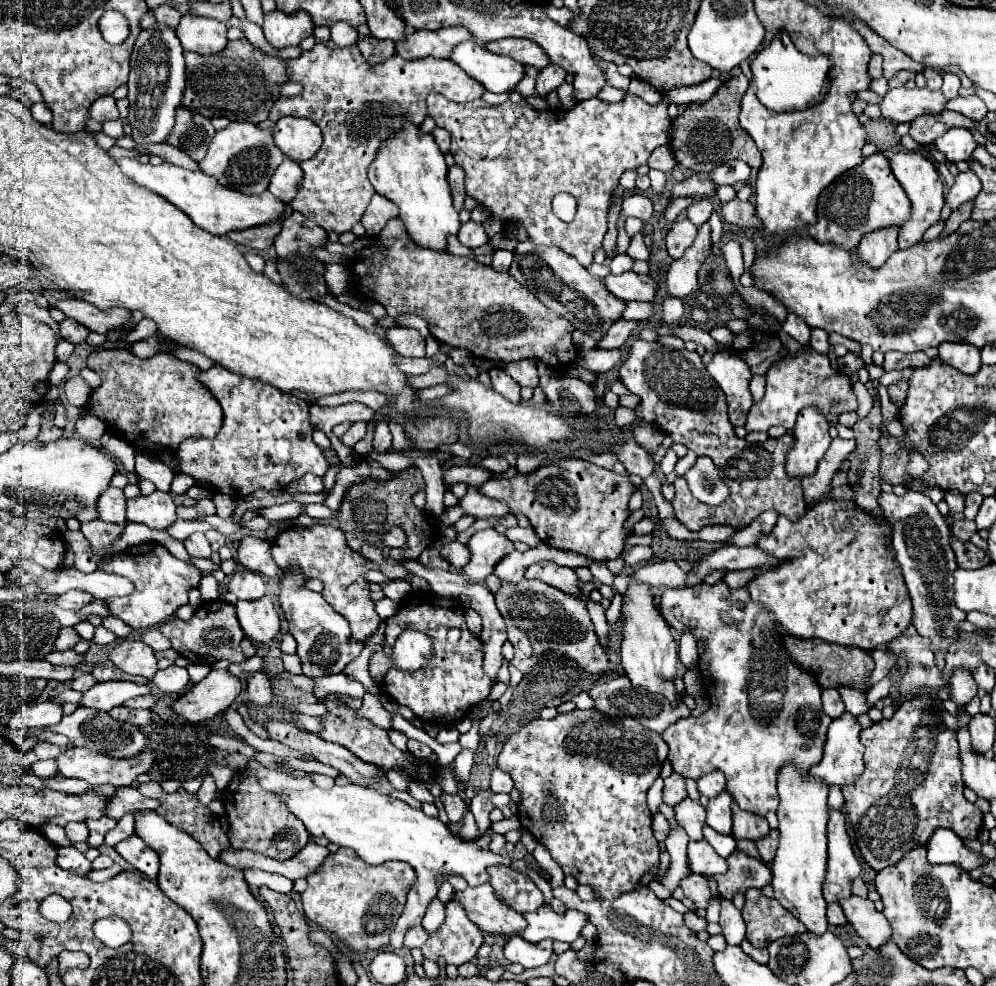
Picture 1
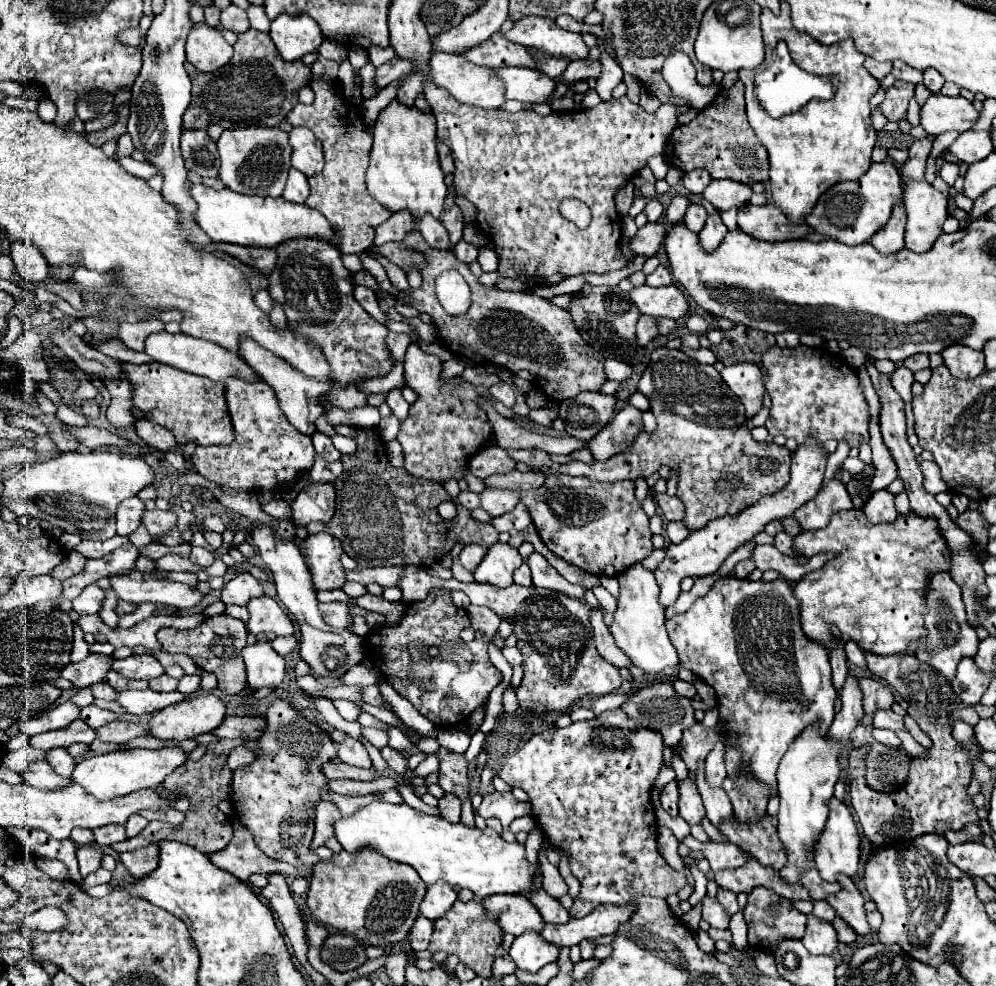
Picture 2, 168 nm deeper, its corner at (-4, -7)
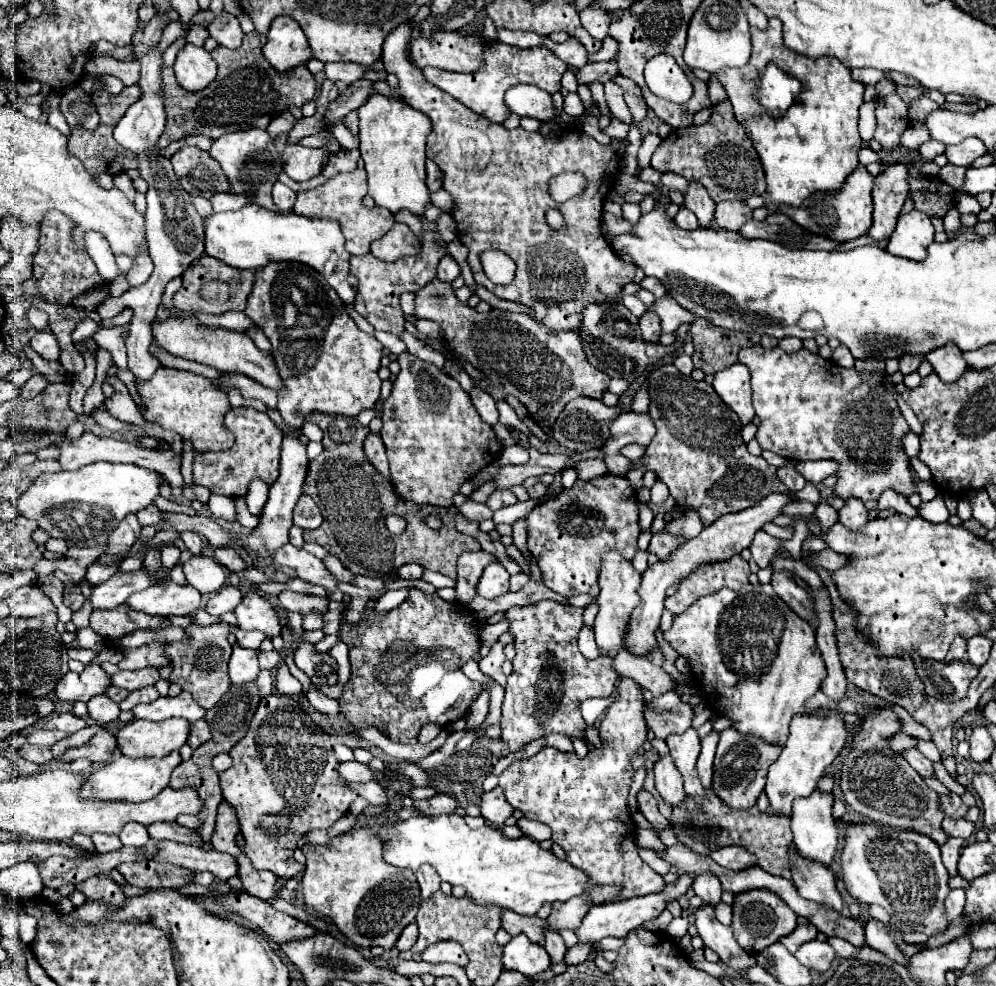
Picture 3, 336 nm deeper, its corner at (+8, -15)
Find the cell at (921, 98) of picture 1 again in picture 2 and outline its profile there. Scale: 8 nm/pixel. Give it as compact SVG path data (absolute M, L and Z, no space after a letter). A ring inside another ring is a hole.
M932 94L920 110L920 126L938 136L942 132L966 132L972 130L980 112L962 96L950 98L944 94Z

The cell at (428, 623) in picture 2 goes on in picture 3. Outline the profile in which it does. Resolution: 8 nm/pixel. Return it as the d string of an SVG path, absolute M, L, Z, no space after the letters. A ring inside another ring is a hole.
M412 588L412 590L410 590L410 596L408 596L398 608L386 612L382 618L376 618L376 616L374 616L374 610L366 608L364 620L362 620L360 624L350 626L350 624L346 624L346 622L342 620L342 630L340 630L338 636L342 638L342 642L348 644L350 664L352 664L350 680L348 680L348 684L344 686L344 692L342 692L342 696L340 696L340 712L342 712L342 716L344 716L350 724L356 724L356 726L376 726L378 722L384 720L384 722L388 722L388 736L390 736L392 740L396 740L396 742L402 742L402 744L408 744L408 742L414 744L418 732L420 732L422 726L428 724L428 722L438 724L438 726L450 726L452 722L460 720L462 716L466 716L470 704L472 704L472 702L478 698L478 694L482 692L482 684L470 680L470 678L462 672L462 666L464 666L468 660L472 660L474 654L478 654L478 650L480 650L480 636L478 636L478 632L480 632L478 618L474 618L474 614L472 614L466 606L460 606L460 604L456 604L456 602L446 602L446 600L442 600L438 594L424 594L424 592L418 590L418 588Z

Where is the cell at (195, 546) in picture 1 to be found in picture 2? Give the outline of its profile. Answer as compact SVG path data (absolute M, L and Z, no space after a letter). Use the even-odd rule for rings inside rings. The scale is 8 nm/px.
M192 548L192 552L190 552L190 562L192 564L198 564L198 566L202 566L202 568L208 568L208 566L212 566L212 562L214 562L214 554L210 552L210 550L206 550L206 548Z

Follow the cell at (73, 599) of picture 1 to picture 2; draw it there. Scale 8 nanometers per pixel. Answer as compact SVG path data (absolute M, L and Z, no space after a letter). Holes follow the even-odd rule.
M90 584L82 590L82 594L78 598L74 598L74 610L84 616L84 614L98 614L104 602L104 590L98 588L96 584Z

